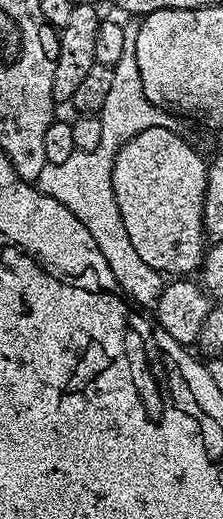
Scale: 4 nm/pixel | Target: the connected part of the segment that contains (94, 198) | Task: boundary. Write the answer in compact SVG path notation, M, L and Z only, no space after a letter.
M139 22L124 23L124 36L128 43L122 48L122 57L118 57L115 67L112 68L114 81L110 81L110 93L106 93L106 101L98 113L104 134L98 149L76 150L66 161L62 161L62 165L47 163L42 173L38 173L34 186L42 193L46 193L46 197L54 197L54 201L66 205L66 209L70 209L70 213L74 213L74 217L78 217L78 221L86 225L90 237L94 237L94 245L102 253L102 257L106 257L106 265L110 265L110 273L118 284L119 290L133 304L144 309L152 309L155 308L158 297L162 293L166 279L161 272L146 265L142 257L138 257L134 244L126 233L126 224L122 222L122 213L118 213L118 201L114 197L112 170L116 151L122 142L121 137L129 139L139 131L145 131L151 127L175 128L178 119L171 113L165 113L161 107L155 107L142 89L142 77L138 73L135 45L139 28Z

